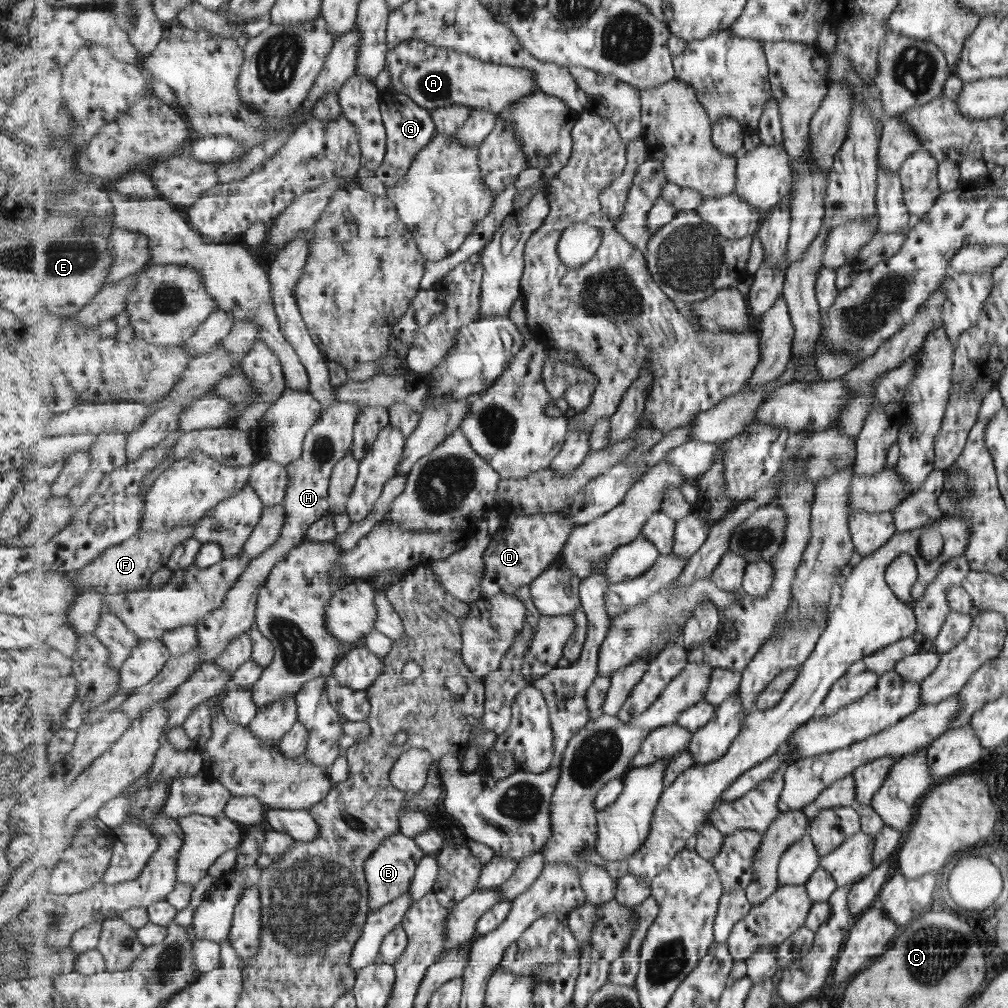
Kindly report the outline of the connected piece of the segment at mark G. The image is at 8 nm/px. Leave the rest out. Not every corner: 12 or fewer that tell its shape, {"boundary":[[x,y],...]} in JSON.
{"boundary":[[393,88],[381,91],[388,189],[409,173],[438,132],[432,111]]}

